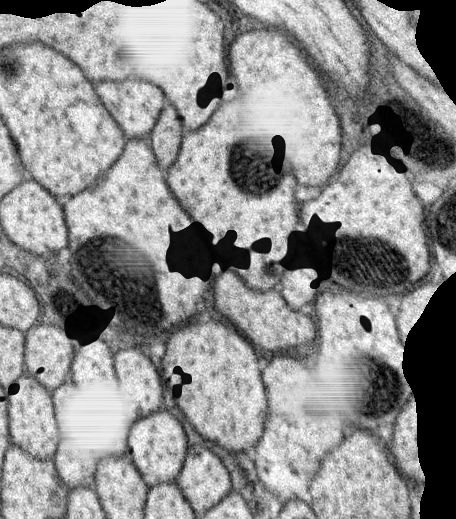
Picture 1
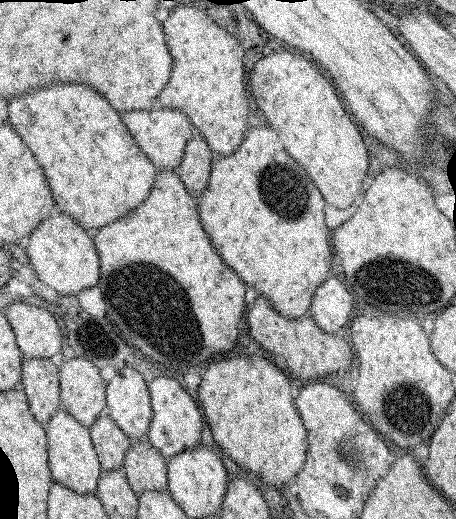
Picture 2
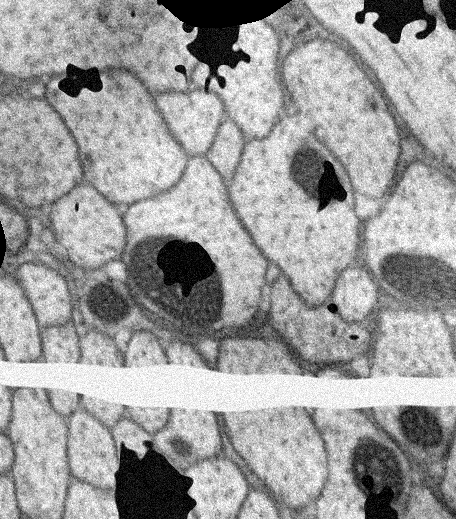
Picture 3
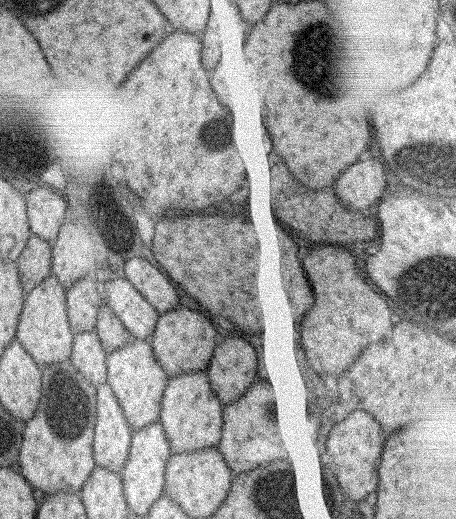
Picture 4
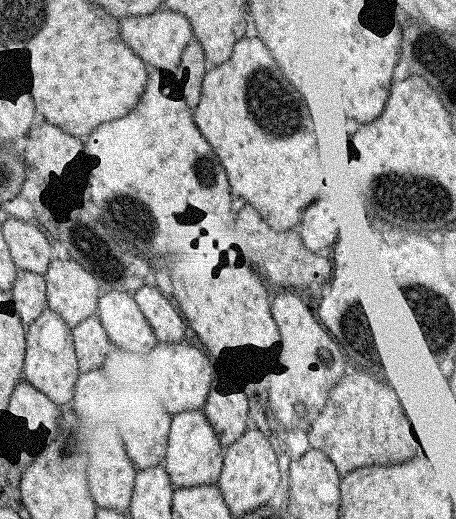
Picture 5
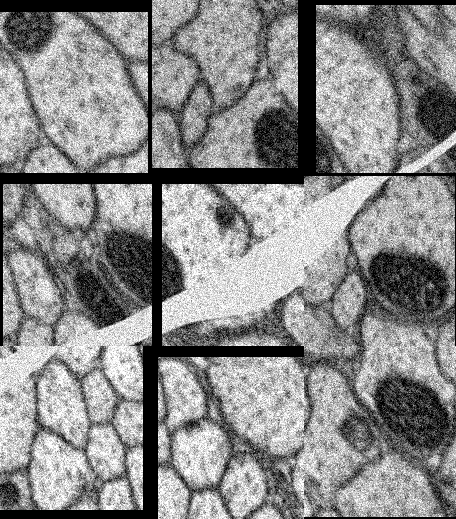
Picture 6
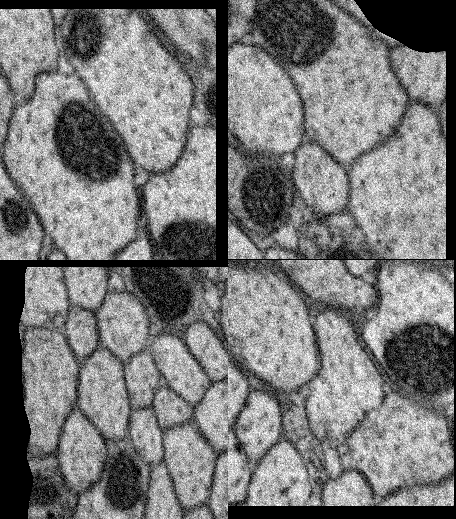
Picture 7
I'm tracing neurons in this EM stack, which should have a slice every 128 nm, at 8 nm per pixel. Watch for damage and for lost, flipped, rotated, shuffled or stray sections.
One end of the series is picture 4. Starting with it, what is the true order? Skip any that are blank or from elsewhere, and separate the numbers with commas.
4, 7, 5, 6, 1, 2, 3

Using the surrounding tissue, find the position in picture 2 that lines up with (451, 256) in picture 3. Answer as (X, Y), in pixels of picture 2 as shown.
(423, 267)

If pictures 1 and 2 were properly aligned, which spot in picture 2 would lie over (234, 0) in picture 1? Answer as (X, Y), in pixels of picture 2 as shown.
(258, 15)

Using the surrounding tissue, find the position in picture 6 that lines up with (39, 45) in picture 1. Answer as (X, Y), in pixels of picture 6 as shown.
(61, 19)

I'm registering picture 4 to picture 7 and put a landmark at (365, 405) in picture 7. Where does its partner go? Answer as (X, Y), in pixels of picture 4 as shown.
(373, 352)

